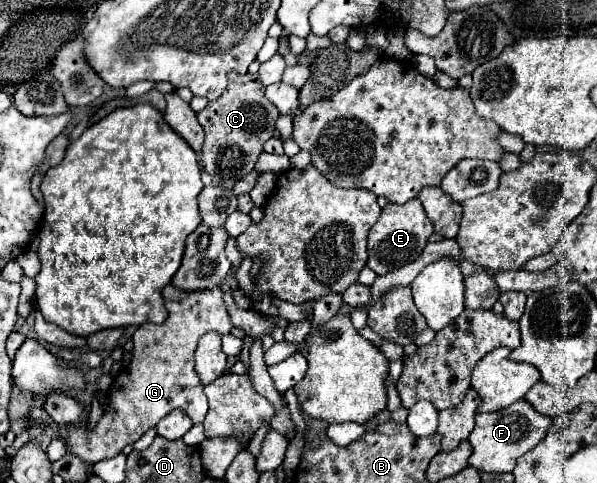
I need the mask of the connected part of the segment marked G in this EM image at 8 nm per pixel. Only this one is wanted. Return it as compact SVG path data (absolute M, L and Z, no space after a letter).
M167 284L161 294L169 316L163 324L143 324L135 330L133 360L125 372L127 376L121 372L113 382L105 414L97 428L91 432L85 426L69 426L59 430L59 436L69 442L69 452L77 454L87 464L97 464L117 456L125 444L137 442L175 408L183 408L195 424L199 424L207 414L207 398L195 372L195 348L201 340L201 334L211 330L219 334L231 332L233 324L229 322L229 312L225 310L223 292L221 288L205 292L183 292L173 284Z

